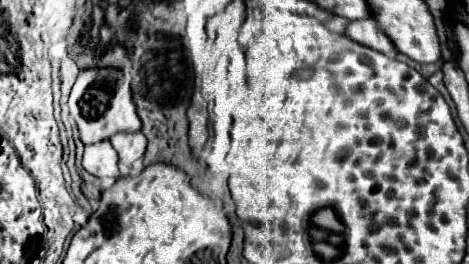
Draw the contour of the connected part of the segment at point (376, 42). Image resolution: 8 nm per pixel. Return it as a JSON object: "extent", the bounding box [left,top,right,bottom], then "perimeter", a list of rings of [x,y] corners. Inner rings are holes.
{"extent":[347,19,393,53],"perimeter":[[[363,19],[363,21],[351,21],[351,25],[347,27],[347,35],[361,43],[367,45],[375,51],[381,53],[393,53],[393,41],[389,41],[389,37],[385,37],[385,33],[381,33],[381,29],[377,29],[377,23],[373,19]]]}

